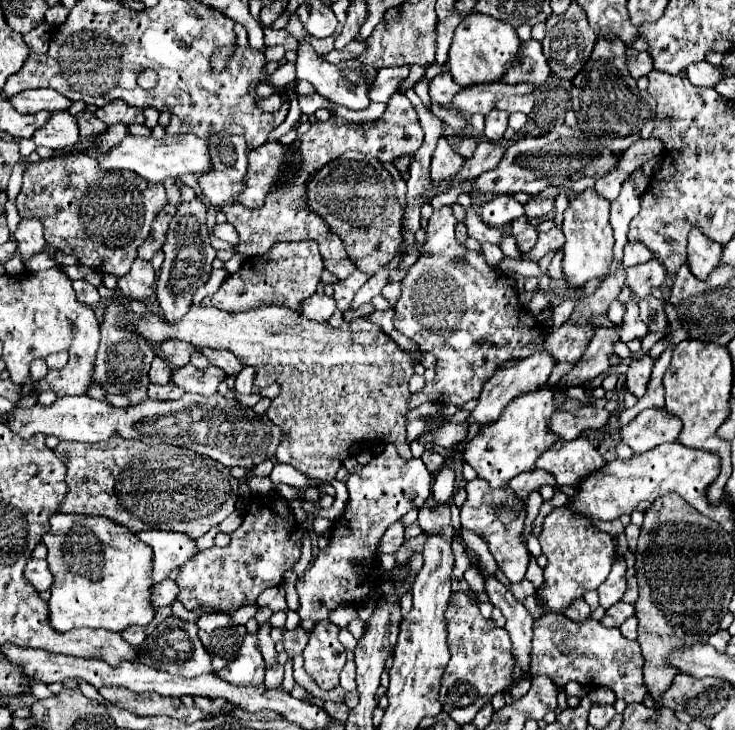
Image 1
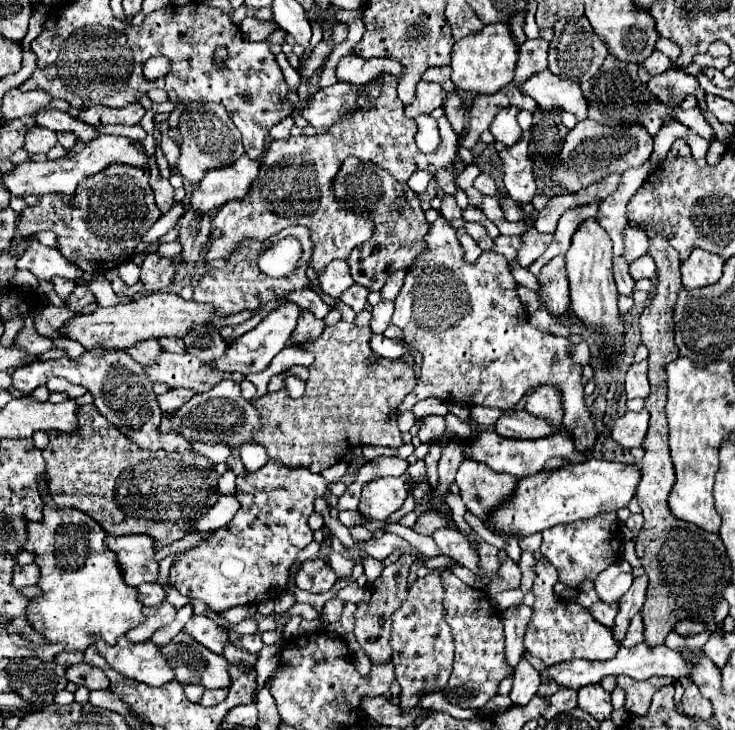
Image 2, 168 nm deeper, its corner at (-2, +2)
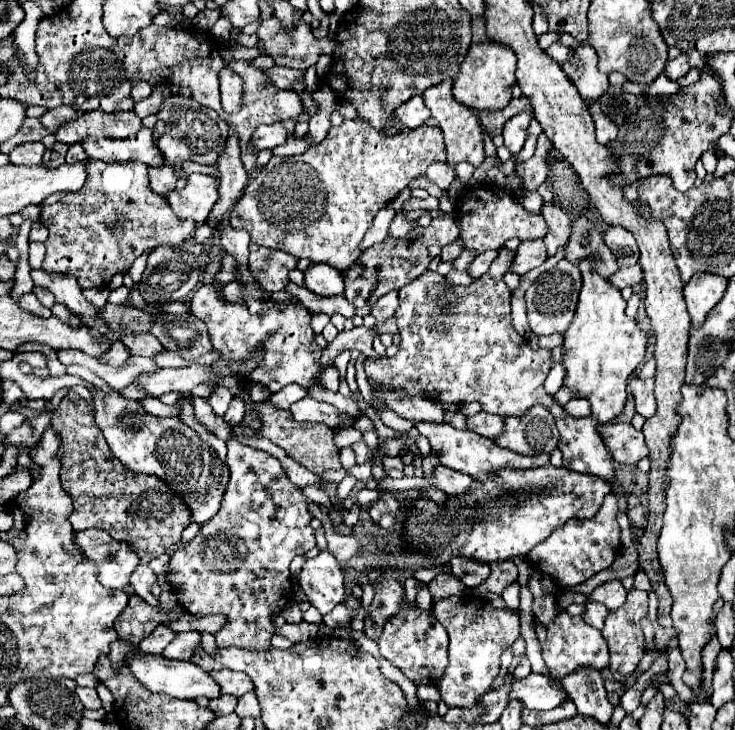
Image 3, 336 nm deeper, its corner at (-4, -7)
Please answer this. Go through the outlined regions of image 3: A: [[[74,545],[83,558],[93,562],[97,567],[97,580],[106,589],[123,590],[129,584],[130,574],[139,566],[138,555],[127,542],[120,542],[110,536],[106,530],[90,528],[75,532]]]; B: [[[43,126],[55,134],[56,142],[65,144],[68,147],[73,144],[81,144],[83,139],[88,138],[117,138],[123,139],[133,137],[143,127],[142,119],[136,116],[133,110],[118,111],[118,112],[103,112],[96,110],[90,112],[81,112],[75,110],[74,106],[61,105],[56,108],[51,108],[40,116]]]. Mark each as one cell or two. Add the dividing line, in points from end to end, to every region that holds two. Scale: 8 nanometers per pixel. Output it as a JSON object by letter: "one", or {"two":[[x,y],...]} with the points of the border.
{"A":"one","B":{"two":[[81,113],[74,119],[66,121],[55,133]]}}

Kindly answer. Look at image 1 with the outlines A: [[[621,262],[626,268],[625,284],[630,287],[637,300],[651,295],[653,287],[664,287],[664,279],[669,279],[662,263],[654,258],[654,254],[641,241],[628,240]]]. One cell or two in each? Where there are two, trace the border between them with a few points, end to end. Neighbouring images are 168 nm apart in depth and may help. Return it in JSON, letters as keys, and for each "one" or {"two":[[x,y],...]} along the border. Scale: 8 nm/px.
{"A":{"two":[[653,258],[639,264],[626,268]]}}

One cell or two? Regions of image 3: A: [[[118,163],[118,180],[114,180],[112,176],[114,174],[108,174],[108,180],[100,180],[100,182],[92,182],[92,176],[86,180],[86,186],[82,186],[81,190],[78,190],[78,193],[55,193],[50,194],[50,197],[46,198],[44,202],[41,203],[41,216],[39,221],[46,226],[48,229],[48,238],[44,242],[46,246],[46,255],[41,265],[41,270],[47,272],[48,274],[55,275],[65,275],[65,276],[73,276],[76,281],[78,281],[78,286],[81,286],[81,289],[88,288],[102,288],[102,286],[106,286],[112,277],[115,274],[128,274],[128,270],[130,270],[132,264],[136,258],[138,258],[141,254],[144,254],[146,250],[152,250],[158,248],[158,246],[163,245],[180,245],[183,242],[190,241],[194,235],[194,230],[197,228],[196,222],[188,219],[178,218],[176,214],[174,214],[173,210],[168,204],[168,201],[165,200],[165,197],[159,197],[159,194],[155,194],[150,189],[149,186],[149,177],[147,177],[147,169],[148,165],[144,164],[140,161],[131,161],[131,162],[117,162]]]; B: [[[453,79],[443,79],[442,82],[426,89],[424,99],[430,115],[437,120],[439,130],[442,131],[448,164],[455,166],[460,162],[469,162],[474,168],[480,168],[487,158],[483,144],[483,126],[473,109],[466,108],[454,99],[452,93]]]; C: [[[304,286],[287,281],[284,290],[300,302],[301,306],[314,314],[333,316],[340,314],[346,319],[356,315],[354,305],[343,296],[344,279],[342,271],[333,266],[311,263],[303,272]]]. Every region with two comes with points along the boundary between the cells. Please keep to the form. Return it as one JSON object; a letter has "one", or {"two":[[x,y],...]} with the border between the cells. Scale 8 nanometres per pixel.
{"A":"one","B":"one","C":{"two":[[304,286],[322,296],[342,295]]}}

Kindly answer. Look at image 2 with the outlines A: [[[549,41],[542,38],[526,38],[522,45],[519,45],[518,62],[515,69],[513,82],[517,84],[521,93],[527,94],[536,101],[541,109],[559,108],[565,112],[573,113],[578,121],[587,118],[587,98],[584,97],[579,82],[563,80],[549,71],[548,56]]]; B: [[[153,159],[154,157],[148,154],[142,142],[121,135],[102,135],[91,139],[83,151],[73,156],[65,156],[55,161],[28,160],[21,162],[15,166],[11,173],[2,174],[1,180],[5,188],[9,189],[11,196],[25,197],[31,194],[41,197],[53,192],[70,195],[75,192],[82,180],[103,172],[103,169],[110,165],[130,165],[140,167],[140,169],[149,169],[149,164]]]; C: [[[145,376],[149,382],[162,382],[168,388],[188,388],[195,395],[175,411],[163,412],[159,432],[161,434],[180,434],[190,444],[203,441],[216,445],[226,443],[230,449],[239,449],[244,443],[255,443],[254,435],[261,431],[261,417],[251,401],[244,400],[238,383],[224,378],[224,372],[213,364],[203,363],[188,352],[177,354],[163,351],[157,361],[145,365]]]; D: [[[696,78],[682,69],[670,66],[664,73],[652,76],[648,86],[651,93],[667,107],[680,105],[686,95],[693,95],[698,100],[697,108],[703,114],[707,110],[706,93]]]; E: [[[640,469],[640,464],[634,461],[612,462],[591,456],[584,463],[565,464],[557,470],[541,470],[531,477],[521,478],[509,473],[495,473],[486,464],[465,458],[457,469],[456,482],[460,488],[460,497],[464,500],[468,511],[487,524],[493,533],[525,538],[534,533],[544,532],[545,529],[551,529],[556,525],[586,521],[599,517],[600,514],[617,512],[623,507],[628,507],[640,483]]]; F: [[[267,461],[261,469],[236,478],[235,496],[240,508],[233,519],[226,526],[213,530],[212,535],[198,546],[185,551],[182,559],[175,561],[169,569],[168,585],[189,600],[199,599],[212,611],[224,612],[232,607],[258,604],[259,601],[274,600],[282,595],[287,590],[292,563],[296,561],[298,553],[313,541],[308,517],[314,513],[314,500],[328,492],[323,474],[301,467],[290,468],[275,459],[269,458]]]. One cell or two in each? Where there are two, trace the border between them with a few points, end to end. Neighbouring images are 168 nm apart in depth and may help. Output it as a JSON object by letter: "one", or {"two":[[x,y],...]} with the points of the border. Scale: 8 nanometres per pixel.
{"A":{"two":[[546,68],[535,72],[517,84]]},"B":"one","C":{"two":[[223,379],[211,389],[195,394]]},"D":"one","E":{"two":[[520,477],[509,499],[502,502],[489,515],[488,524]]},"F":"one"}

